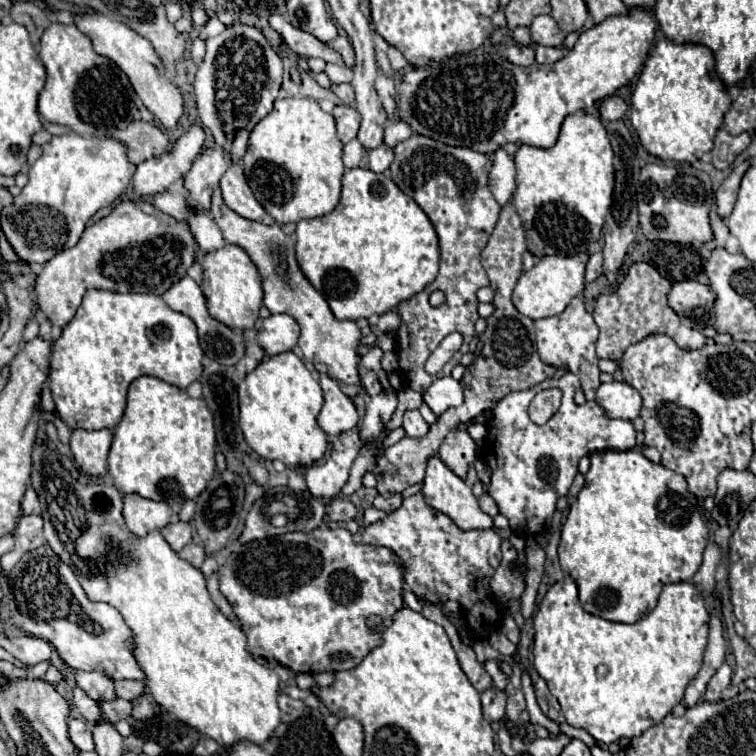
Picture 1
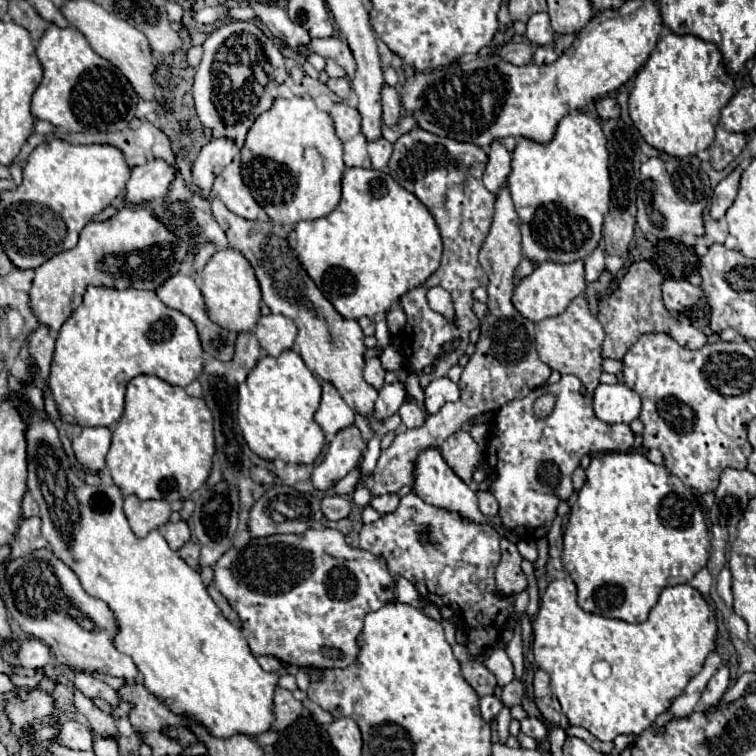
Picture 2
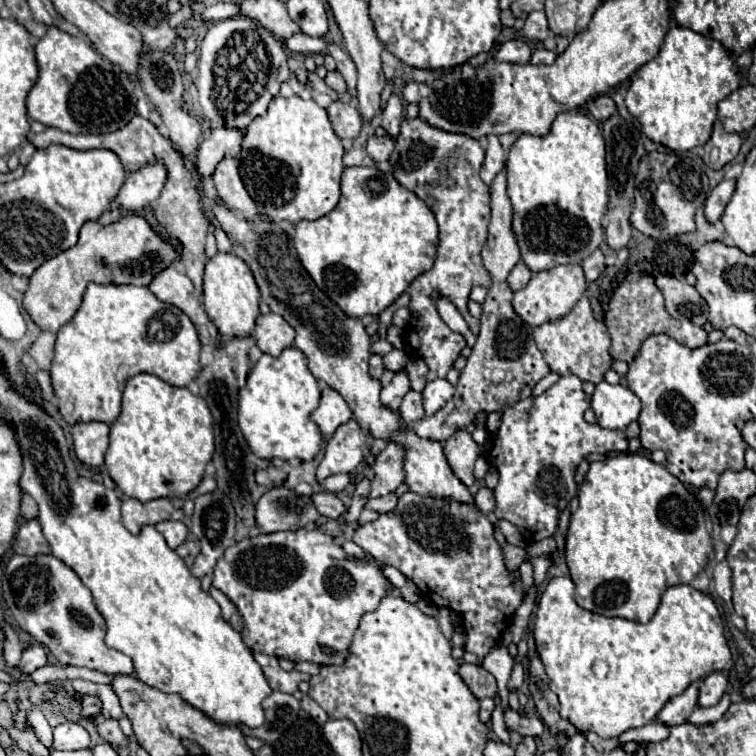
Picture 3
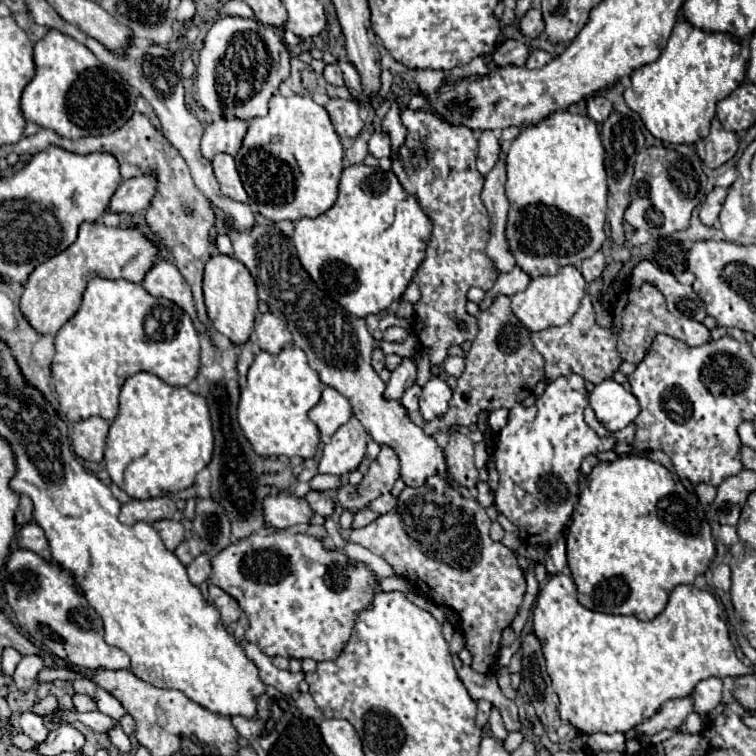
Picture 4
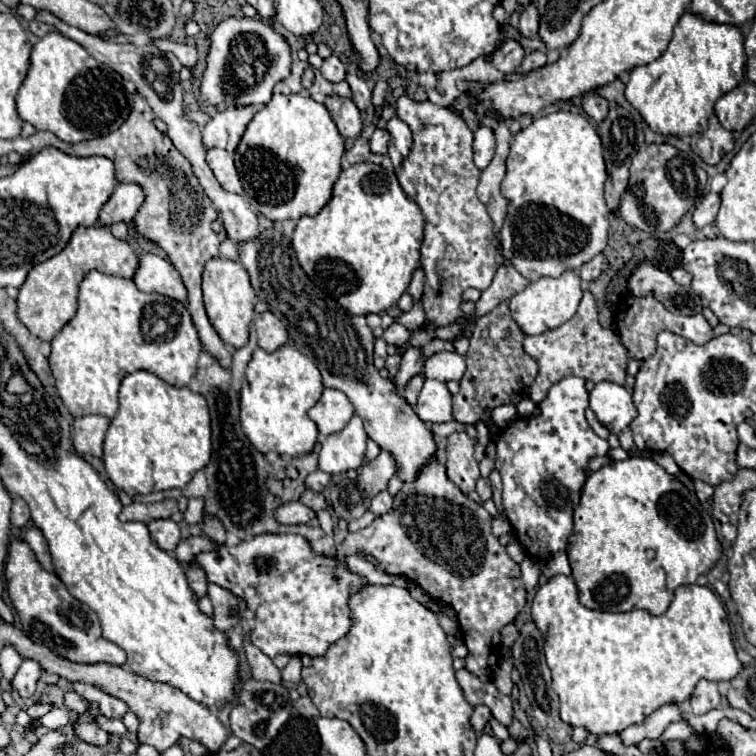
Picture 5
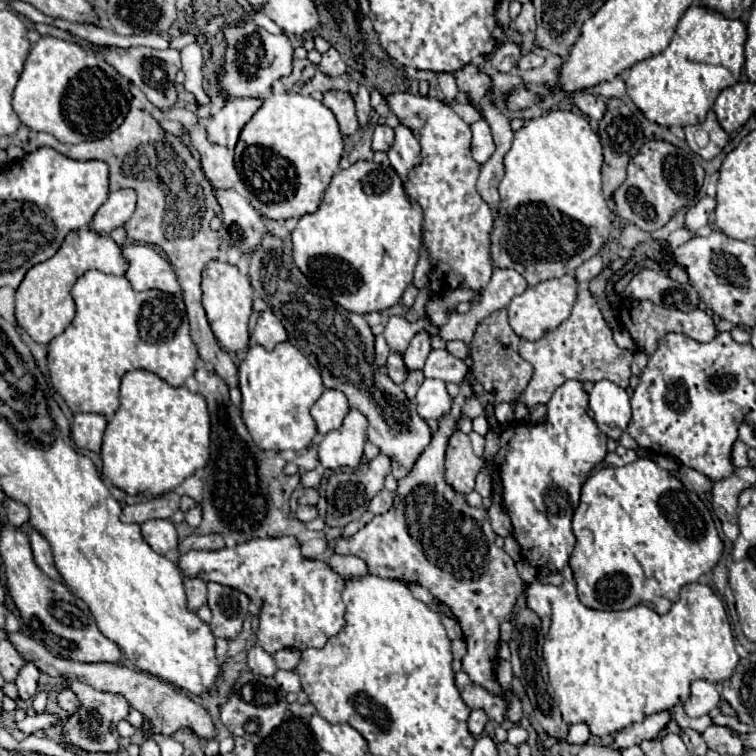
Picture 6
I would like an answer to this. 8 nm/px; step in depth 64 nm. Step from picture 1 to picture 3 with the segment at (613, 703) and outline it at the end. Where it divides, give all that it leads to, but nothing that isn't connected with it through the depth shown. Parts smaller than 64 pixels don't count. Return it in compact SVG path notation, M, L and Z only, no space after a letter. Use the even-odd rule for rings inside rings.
M552 578L542 592L534 616L536 652L546 666L549 688L558 694L560 714L580 732L594 732L602 738L616 738L626 730L642 728L652 722L664 704L684 692L690 682L708 676L712 670L732 666L732 654L726 650L724 624L714 600L688 584L670 586L650 622L636 624L624 618L606 618L580 608L574 600L574 582L570 578Z

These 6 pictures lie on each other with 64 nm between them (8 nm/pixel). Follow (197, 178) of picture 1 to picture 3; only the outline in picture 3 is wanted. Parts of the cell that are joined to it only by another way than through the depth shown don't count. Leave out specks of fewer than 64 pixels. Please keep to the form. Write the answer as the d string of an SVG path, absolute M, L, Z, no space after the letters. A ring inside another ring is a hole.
M228 128L212 130L210 136L204 138L196 154L198 176L202 180L212 178L222 158L234 158L234 154L240 154L240 144L242 144L242 132L232 132Z

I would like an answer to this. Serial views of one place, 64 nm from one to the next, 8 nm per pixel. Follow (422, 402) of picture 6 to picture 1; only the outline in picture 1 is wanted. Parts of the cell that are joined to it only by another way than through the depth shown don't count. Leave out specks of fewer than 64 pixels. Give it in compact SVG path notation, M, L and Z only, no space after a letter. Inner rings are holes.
M444 376L444 378L436 378L432 382L432 386L428 388L428 392L424 394L424 402L430 406L430 410L440 416L444 414L448 408L460 406L464 402L464 388L458 380L454 380L452 376Z

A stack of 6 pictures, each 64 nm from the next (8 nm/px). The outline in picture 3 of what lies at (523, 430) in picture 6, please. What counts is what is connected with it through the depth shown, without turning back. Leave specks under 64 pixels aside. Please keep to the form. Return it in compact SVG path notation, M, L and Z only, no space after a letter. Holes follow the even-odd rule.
M570 374L570 376L562 376L544 394L528 400L520 400L502 412L502 424L498 428L498 456L494 462L500 474L498 486L494 488L494 498L496 498L494 514L514 524L520 530L526 544L544 540L556 532L560 510L576 496L578 490L574 482L574 472L590 452L608 454L608 452L628 450L626 430L610 430L610 428L602 428L598 422L594 424L586 422L584 412L588 408L590 408L590 396L584 394L582 380Z

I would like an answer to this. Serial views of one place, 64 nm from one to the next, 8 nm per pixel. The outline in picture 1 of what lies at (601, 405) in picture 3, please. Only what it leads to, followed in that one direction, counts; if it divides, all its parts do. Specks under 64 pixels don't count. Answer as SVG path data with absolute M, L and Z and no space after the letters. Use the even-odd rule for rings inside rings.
M610 382L600 384L596 392L596 402L606 410L612 418L634 420L642 410L642 396L636 388L626 382Z

